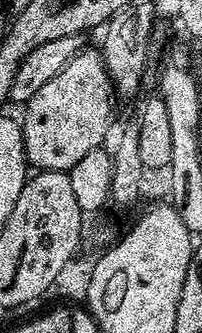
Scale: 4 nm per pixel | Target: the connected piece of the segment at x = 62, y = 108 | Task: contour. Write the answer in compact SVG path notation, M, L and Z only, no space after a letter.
M82 47L78 56L71 58L49 82L45 82L33 97L23 104L25 120L20 121L25 147L25 159L34 169L43 172L68 172L80 162L91 150L102 147L109 136L109 127L113 124L113 100L115 89L113 79L107 74L100 51L96 47Z

